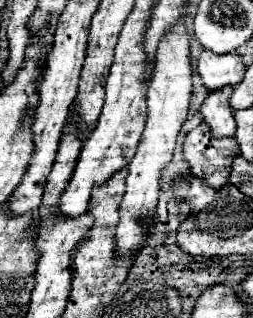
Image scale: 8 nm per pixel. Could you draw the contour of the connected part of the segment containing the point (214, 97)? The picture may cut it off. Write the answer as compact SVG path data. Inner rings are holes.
M220 88L208 94L208 98L202 102L200 114L204 116L204 122L210 126L212 134L222 138L222 136L234 136L236 132L236 122L232 116L232 108L228 104L232 94L232 88Z

